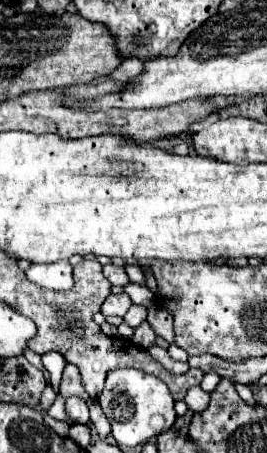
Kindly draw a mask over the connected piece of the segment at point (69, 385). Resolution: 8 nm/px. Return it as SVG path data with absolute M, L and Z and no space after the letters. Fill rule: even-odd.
M71 363L65 365L63 379L61 379L61 385L59 385L59 395L61 395L63 399L69 399L69 397L73 397L73 395L77 395L77 397L81 397L81 399L85 399L85 401L89 399L87 391L85 391L83 385L81 385L79 371L77 371L77 367L71 365Z

